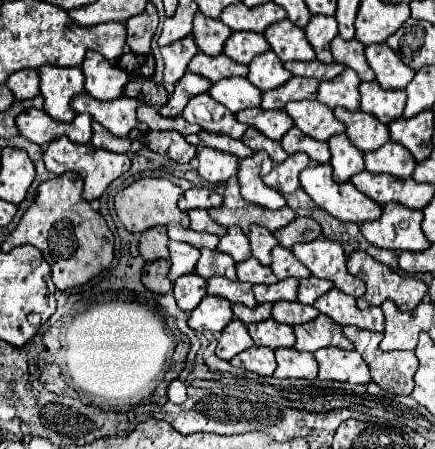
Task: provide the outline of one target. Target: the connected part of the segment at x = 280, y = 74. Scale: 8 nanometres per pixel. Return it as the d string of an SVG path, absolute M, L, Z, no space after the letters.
M272 50L256 56L250 62L248 80L256 88L260 88L262 92L264 90L274 90L278 86L284 86L290 78L292 78L292 74L284 68L284 64L278 60L278 56Z

